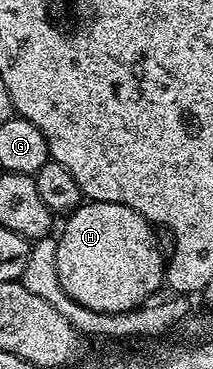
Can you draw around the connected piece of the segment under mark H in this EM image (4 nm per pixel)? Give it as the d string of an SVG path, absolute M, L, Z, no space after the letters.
M89 201L64 221L61 237L56 238L57 274L63 291L75 303L104 313L131 311L140 309L157 288L162 288L167 261L156 245L154 226L131 211L131 207Z

